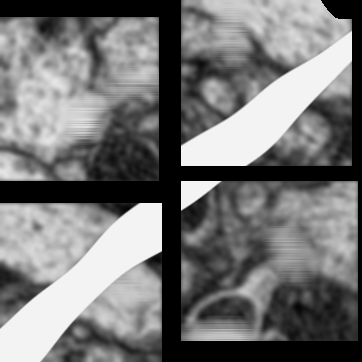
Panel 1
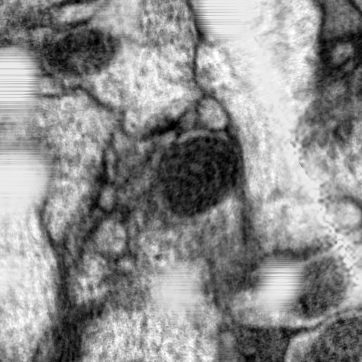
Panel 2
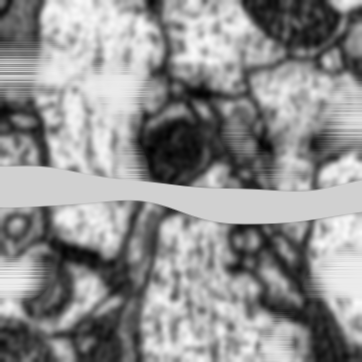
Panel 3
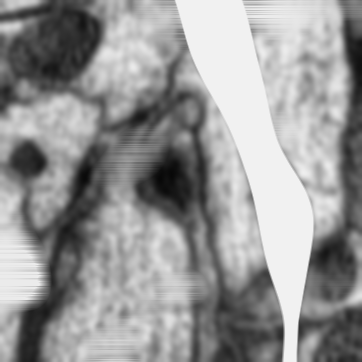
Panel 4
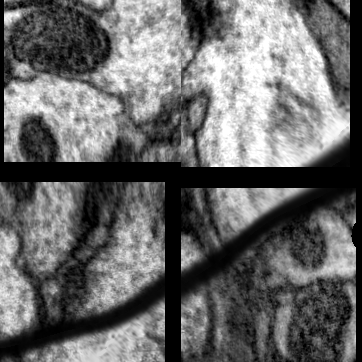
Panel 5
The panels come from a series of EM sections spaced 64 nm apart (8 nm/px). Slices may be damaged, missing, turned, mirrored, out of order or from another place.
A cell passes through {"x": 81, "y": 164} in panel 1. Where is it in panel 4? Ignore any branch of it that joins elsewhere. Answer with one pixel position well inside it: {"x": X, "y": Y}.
{"x": 188, "y": 111}

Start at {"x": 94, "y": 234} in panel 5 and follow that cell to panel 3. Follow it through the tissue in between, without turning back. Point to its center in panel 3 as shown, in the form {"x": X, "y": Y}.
{"x": 249, "y": 147}

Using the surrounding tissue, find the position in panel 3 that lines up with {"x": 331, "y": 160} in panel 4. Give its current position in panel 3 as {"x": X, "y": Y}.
{"x": 50, "y": 140}

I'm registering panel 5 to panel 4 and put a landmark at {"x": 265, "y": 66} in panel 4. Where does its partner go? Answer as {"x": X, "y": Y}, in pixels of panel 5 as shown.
{"x": 222, "y": 77}

